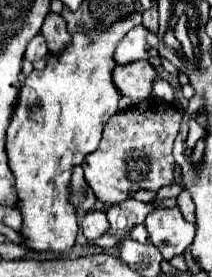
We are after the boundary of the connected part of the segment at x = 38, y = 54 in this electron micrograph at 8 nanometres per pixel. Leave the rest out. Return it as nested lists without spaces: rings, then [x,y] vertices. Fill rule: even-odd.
[[[37,33],[37,37],[33,37],[27,45],[27,51],[25,51],[25,59],[29,59],[31,63],[33,61],[39,61],[39,59],[45,59],[47,55],[47,47],[45,47],[45,37],[41,33]]]

